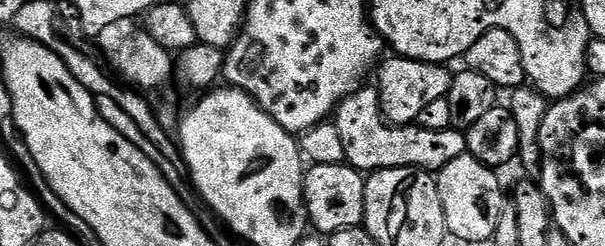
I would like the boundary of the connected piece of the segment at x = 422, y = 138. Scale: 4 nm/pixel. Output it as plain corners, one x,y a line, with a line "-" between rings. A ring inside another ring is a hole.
365,84
347,95
334,111
334,121
342,135
344,162
361,172
393,170
394,168
418,168
438,172
450,160
466,153
466,138
461,131
423,130
419,124
393,126
380,111
380,91
375,85

